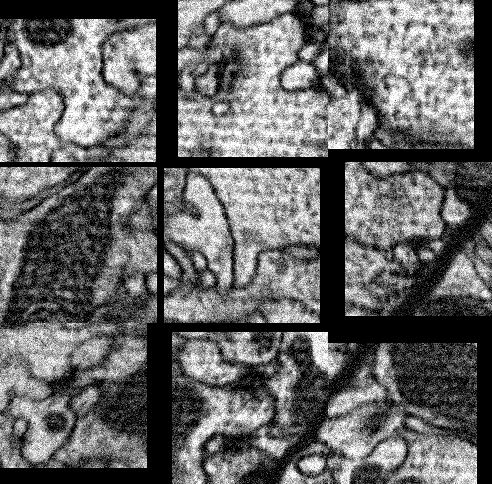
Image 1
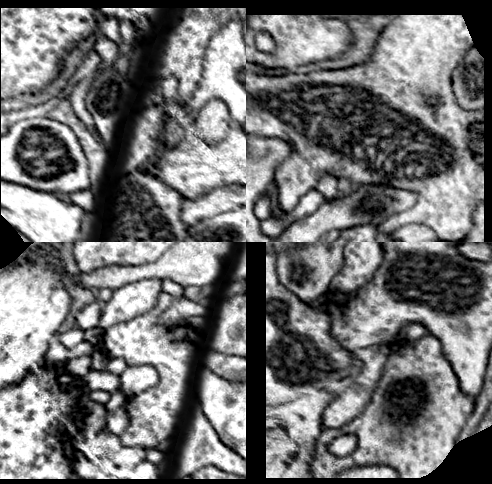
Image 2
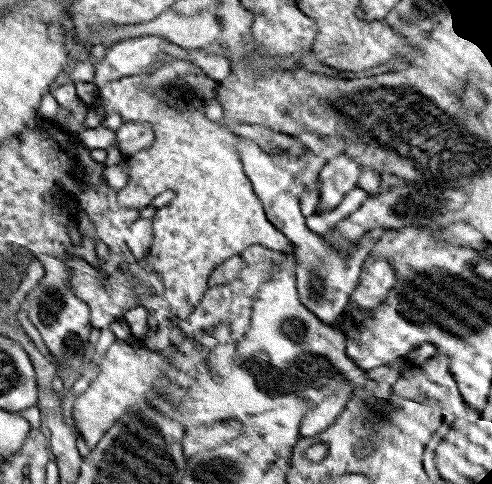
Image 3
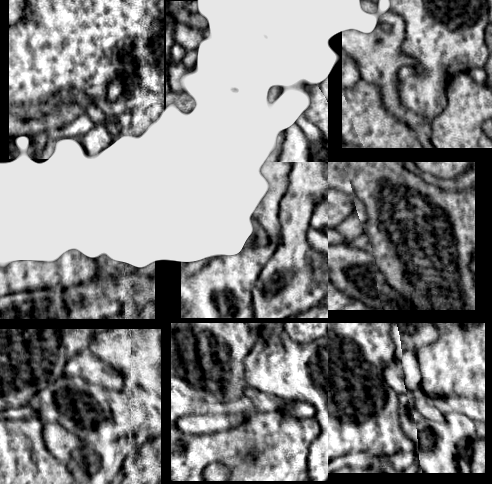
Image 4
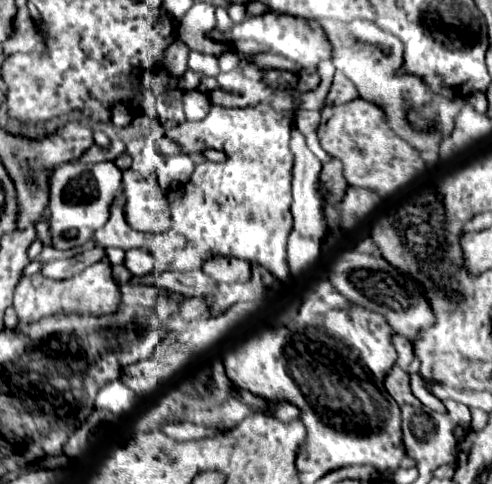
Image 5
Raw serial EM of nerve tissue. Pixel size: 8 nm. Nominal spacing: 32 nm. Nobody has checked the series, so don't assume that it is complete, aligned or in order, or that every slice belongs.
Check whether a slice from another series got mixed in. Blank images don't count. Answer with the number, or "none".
none

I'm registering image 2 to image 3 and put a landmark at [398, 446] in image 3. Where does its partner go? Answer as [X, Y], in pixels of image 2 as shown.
[429, 438]

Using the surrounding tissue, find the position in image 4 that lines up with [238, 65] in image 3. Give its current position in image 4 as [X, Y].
[363, 88]

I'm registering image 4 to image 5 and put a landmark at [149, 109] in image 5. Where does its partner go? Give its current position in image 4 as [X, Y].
[142, 79]

